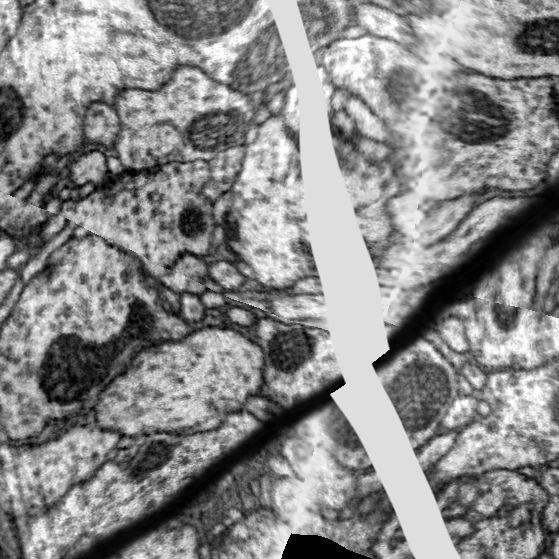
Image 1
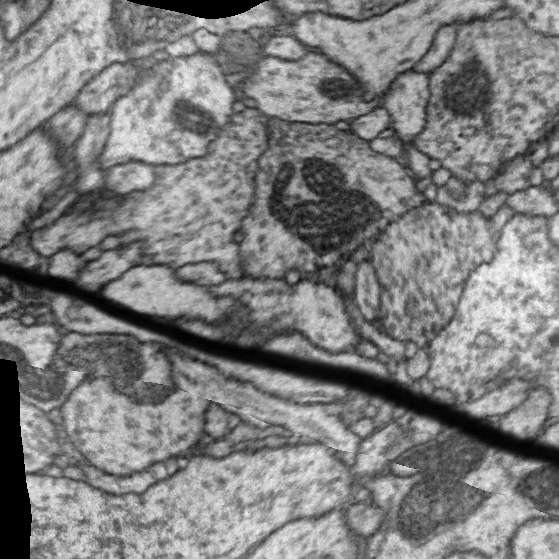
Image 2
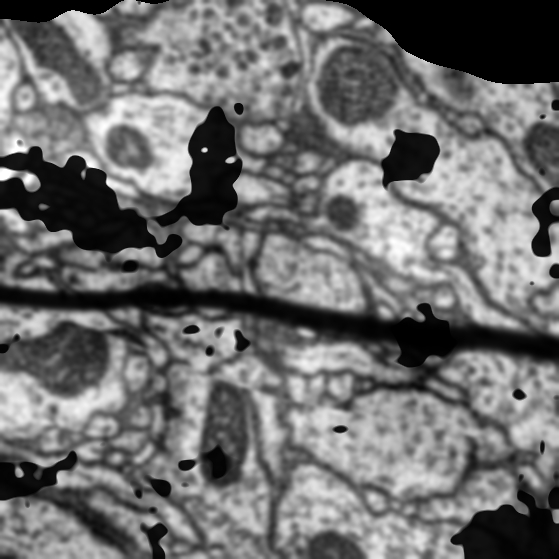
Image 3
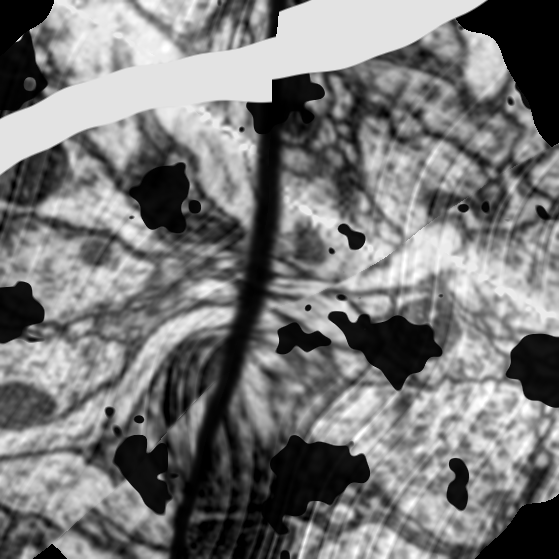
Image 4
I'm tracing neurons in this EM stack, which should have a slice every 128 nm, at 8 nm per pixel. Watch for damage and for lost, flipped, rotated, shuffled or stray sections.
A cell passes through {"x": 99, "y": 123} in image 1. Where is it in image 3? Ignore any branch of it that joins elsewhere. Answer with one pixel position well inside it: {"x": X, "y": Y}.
{"x": 444, "y": 244}

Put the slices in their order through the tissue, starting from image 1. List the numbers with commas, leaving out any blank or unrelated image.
1, 3, 4, 2

